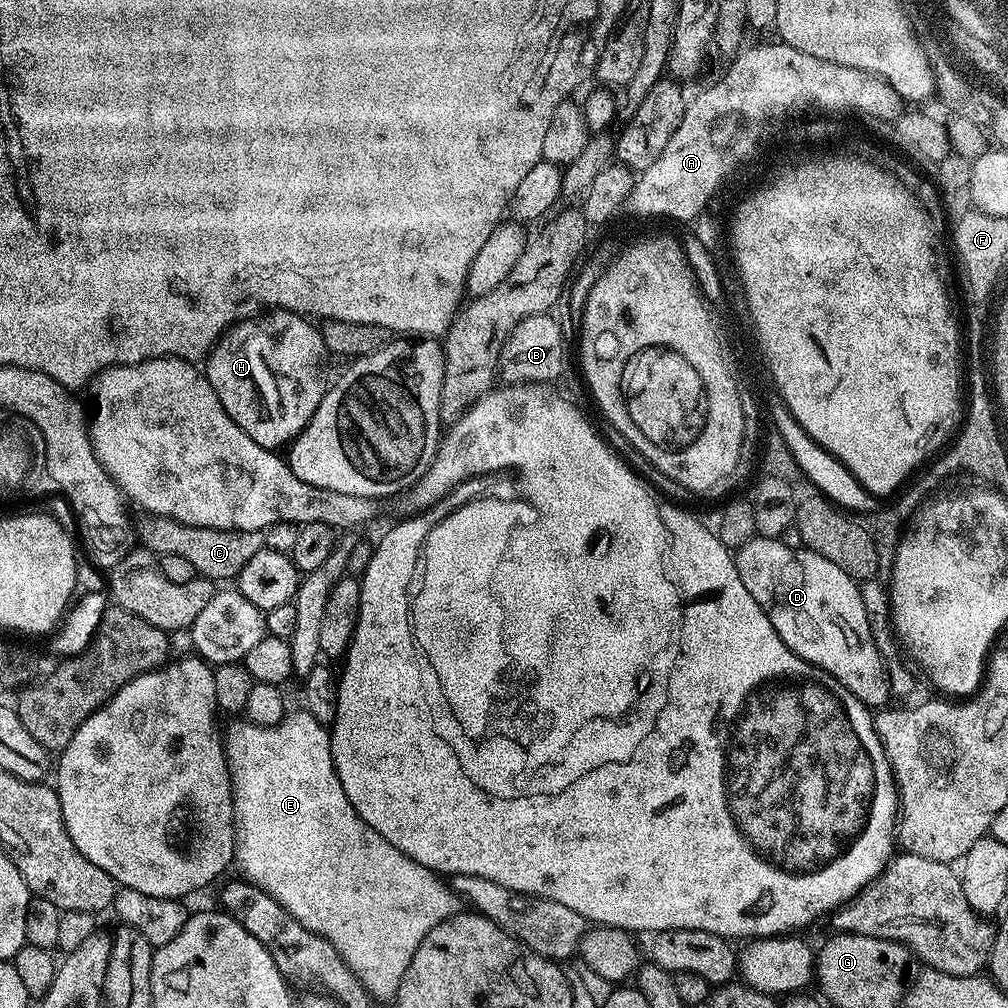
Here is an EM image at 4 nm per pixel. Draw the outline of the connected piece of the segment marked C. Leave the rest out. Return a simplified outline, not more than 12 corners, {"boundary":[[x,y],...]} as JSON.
{"boundary":[[168,516],[139,525],[143,547],[178,554],[197,577],[235,581],[264,532],[190,526]]}

